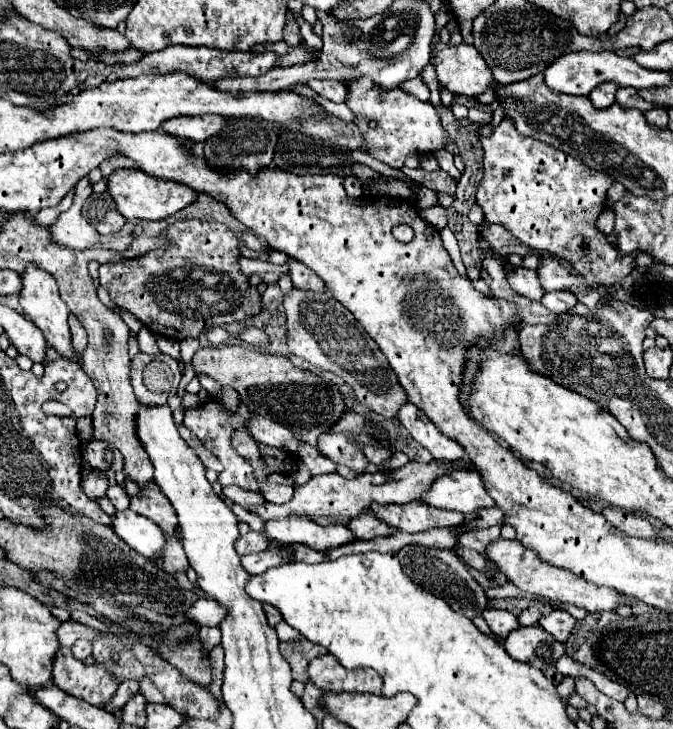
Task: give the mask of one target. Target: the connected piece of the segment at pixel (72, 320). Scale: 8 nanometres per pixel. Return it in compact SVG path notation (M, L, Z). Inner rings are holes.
M70 314L68 324L70 324L70 332L72 332L74 350L76 350L78 354L82 354L82 350L86 348L86 330L84 330L84 326L78 322L78 318L76 318L74 314Z

